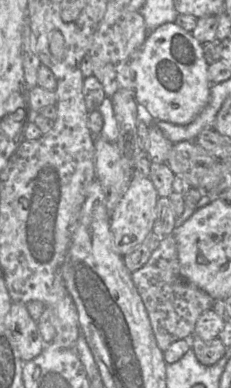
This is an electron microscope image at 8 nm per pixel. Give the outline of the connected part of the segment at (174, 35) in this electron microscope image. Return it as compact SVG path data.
M176 23L158 27L145 40L137 65L134 97L154 118L175 125L187 125L206 107L210 97L208 63L202 44Z

